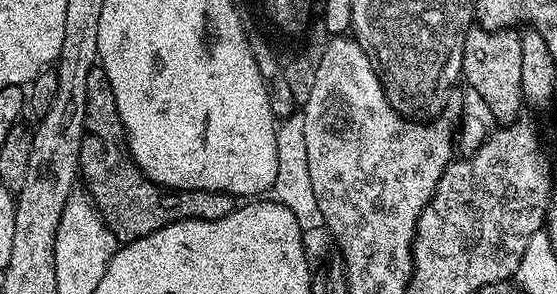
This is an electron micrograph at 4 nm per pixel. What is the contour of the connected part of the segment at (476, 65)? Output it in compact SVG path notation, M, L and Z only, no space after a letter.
M471 26L464 41L461 78L465 86L480 93L499 124L513 123L523 114L524 100L520 85L520 41L517 30L490 31L486 27Z

